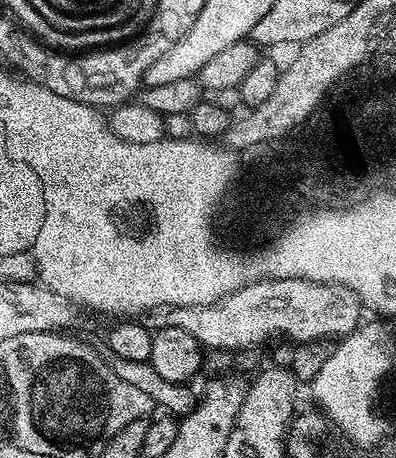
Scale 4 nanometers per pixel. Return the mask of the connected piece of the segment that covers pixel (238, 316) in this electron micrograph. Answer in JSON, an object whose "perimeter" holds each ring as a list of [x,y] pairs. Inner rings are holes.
{"perimeter":[[[271,277],[260,281],[253,281],[251,285],[245,285],[242,289],[237,289],[231,293],[226,293],[219,301],[213,301],[207,305],[171,305],[169,307],[161,307],[158,309],[149,310],[148,317],[155,321],[155,326],[158,329],[164,327],[180,327],[184,331],[188,331],[188,335],[192,335],[200,342],[207,350],[210,349],[250,349],[253,345],[262,345],[265,341],[274,341],[277,337],[287,337],[290,343],[301,343],[303,341],[326,341],[334,337],[341,339],[347,334],[353,332],[363,320],[364,306],[353,290],[346,285],[337,285],[335,283],[327,283],[324,281],[310,280],[304,277]]]}

